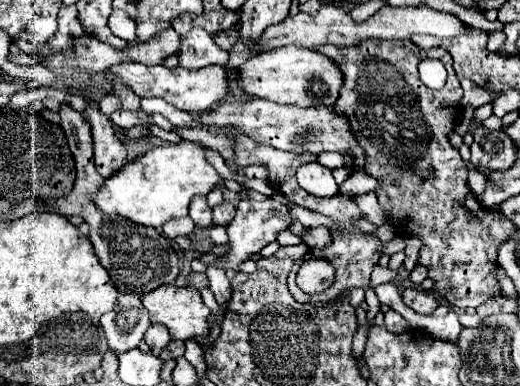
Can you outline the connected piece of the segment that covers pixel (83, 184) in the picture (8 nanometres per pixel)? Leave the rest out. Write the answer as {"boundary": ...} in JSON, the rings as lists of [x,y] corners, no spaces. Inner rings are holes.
{"boundary":[[[63,104],[59,108],[59,116],[61,116],[61,128],[65,130],[69,148],[71,148],[75,164],[77,164],[77,180],[75,180],[71,194],[67,194],[63,198],[55,198],[51,202],[43,202],[43,206],[51,208],[63,216],[71,216],[71,214],[83,216],[83,220],[91,226],[89,240],[95,248],[95,254],[99,256],[101,264],[109,272],[109,276],[111,276],[111,280],[119,292],[147,294],[161,284],[171,284],[175,280],[175,276],[179,274],[179,258],[177,258],[173,246],[169,244],[169,240],[159,230],[133,224],[131,220],[127,220],[125,216],[119,216],[119,214],[113,214],[113,216],[103,214],[95,206],[93,192],[97,192],[101,188],[103,180],[101,180],[101,174],[97,172],[97,168],[93,164],[91,126],[83,118],[83,114],[75,112],[67,104]]]}

